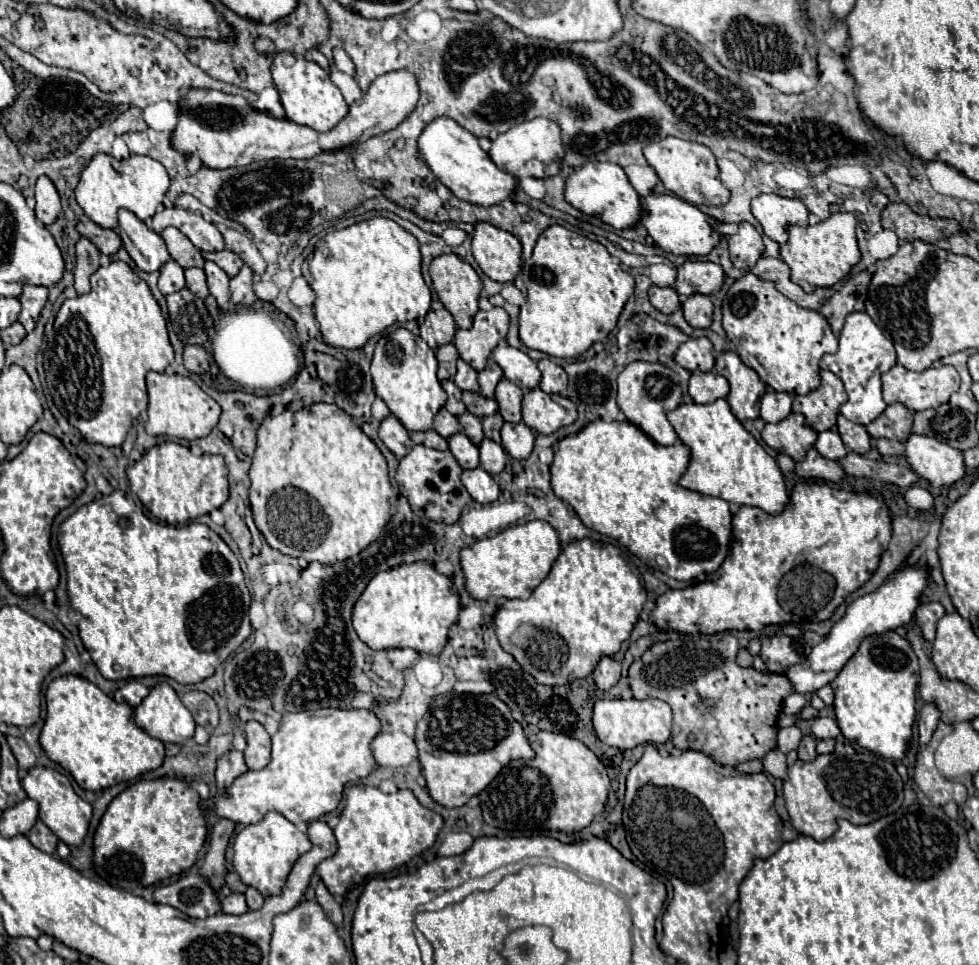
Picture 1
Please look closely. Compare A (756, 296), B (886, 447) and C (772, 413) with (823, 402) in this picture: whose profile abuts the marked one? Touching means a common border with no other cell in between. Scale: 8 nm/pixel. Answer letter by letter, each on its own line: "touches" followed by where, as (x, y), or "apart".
A: touches (813, 390)
B: apart
C: touches (791, 404)

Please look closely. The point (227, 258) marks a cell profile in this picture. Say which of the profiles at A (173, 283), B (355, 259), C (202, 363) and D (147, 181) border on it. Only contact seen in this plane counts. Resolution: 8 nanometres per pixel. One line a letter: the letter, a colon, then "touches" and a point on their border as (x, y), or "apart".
A: apart
B: apart
C: apart
D: apart

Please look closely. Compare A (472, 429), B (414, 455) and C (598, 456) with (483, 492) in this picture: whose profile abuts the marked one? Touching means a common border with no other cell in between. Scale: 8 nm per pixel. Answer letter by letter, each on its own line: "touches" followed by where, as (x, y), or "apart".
A: apart
B: touches (465, 487)
C: apart

